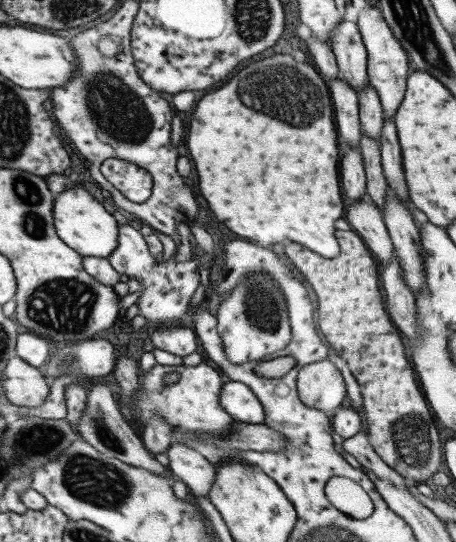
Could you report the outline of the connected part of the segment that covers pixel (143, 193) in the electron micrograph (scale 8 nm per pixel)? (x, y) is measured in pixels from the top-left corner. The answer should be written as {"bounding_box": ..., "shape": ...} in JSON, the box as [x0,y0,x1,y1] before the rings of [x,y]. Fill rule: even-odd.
{"bounding_box":[101,157,153,203],"shape":[[[116,157],[102,162],[101,172],[130,201],[144,203],[153,188],[153,177],[143,167]]]}

